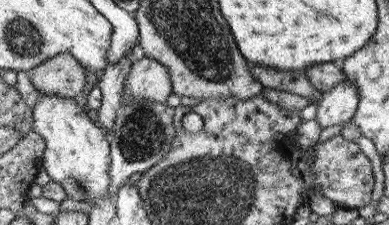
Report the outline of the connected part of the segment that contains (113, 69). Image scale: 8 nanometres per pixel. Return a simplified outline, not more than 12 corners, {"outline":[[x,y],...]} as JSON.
{"outline":[[131,54],[117,66],[104,69],[102,103],[97,119],[112,131],[122,106],[124,82],[131,70]]}

